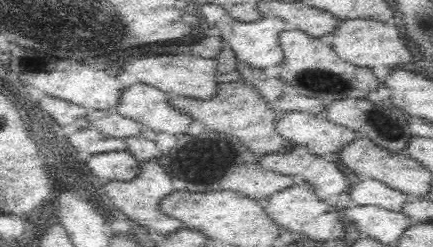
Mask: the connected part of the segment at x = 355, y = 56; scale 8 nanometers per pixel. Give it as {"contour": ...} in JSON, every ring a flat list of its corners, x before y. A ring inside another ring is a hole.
{"contour":[[369,18,344,19,344,24,328,39,333,43,338,55,353,66,368,66,368,68,374,68,376,64,396,66,400,64,400,60,412,58,410,42,406,42,404,36,400,36,400,28,393,21,382,22]]}

